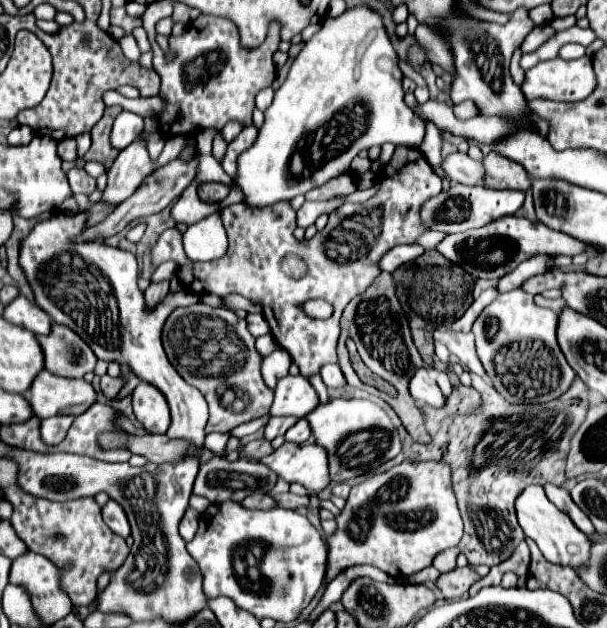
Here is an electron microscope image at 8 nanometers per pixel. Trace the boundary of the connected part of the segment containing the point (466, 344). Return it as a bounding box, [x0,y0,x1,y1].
[434,324,486,376]

